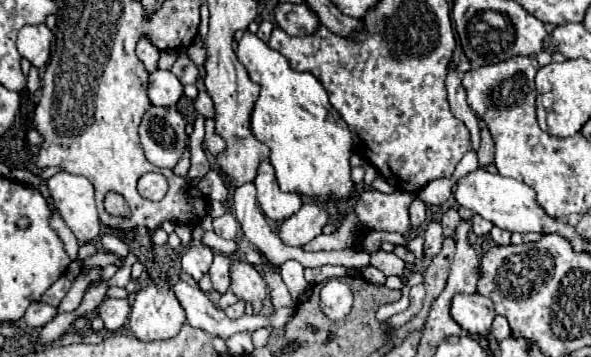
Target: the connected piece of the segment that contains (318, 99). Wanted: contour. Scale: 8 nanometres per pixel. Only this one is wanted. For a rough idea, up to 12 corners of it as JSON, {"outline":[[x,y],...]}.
{"outline":[[251,32],[251,130],[281,190],[357,196],[353,138],[319,80]]}

